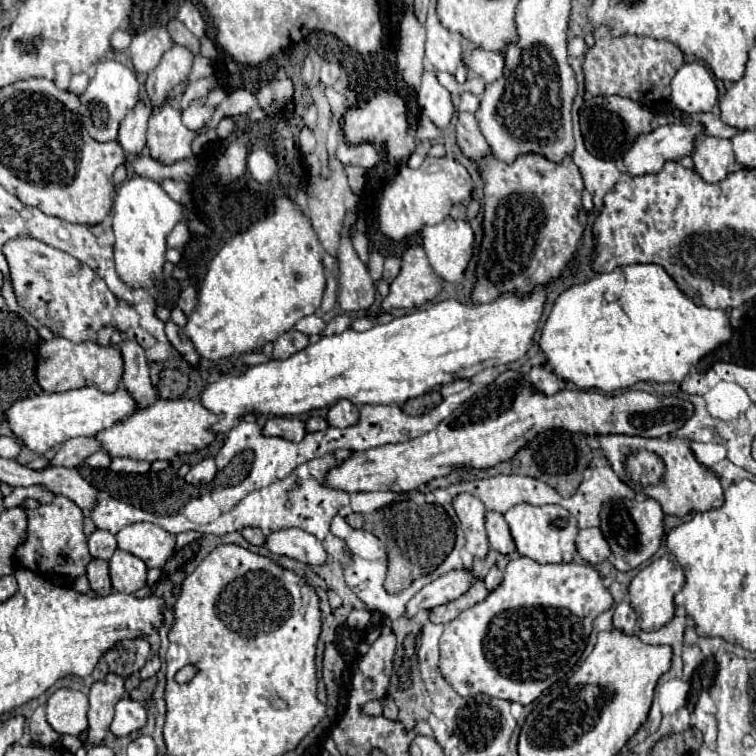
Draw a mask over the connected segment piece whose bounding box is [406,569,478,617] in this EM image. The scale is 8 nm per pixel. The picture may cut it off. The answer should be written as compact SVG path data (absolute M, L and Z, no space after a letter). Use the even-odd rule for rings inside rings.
M454 569L448 571L444 575L440 575L436 581L424 585L406 605L406 615L408 617L416 617L422 611L428 611L432 607L450 603L454 599L458 599L460 595L464 595L474 583L478 581L478 577L468 571L468 569Z

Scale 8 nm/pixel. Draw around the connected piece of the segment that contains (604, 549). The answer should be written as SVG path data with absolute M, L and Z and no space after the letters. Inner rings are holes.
M598 527L580 529L580 533L576 537L576 551L590 565L602 563L610 557L610 547L608 547L608 543L602 537Z

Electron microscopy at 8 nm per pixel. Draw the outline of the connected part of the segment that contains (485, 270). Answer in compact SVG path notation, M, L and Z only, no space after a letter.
M524 153L516 157L514 163L504 165L492 155L478 161L478 173L484 181L484 237L480 243L480 253L476 261L476 283L472 291L474 303L496 301L496 297L506 293L530 295L536 287L548 287L560 277L566 263L582 237L586 225L586 213L582 209L582 177L570 157L554 163L540 153Z

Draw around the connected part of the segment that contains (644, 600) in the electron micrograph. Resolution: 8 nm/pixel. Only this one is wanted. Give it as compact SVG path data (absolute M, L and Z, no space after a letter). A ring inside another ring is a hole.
M660 557L638 571L638 575L630 581L628 595L632 609L636 609L636 613L640 615L642 631L656 631L674 617L674 595L682 589L682 585L684 585L684 571L670 557Z

